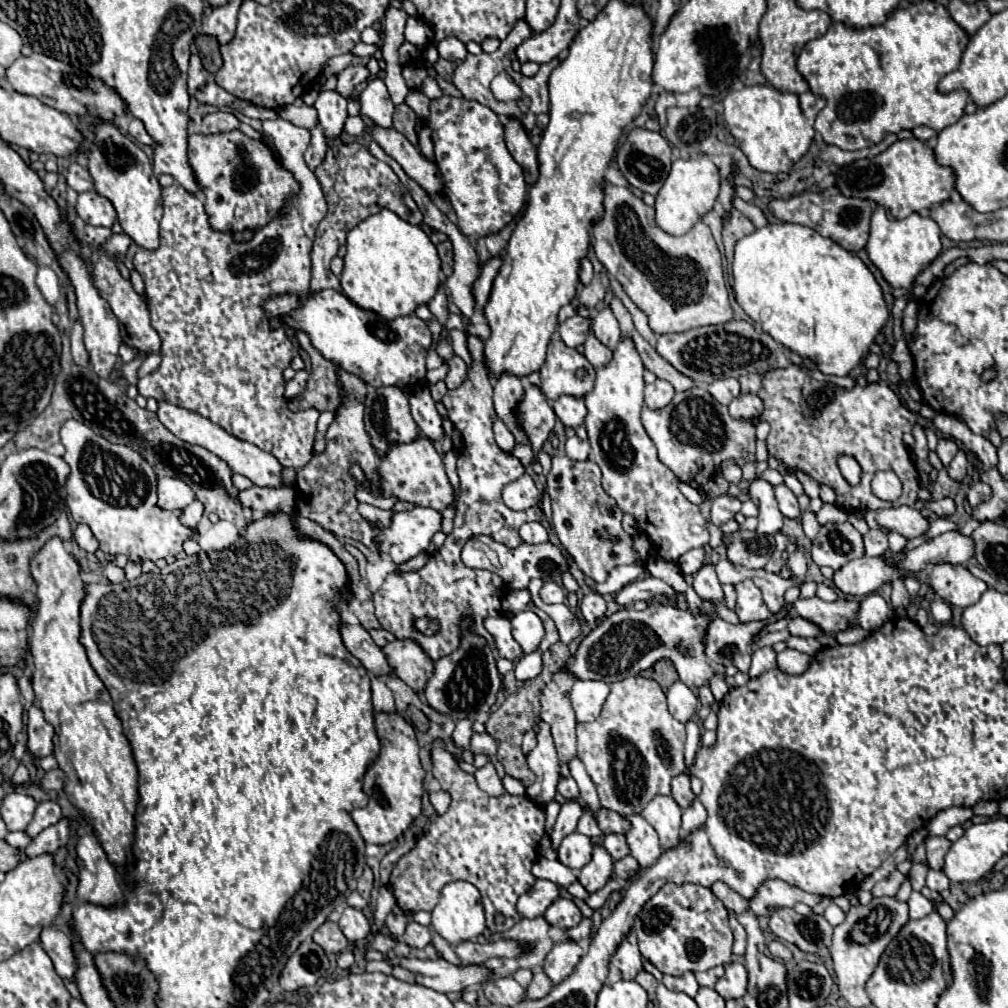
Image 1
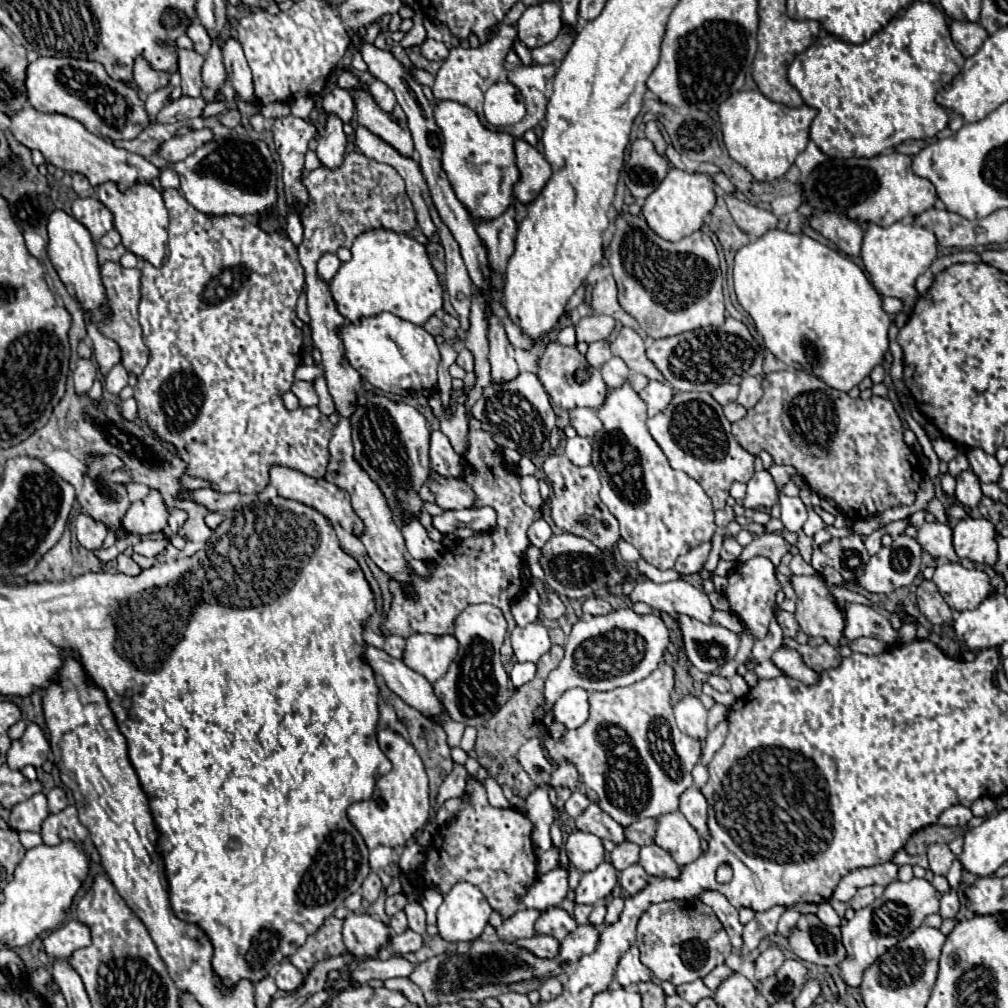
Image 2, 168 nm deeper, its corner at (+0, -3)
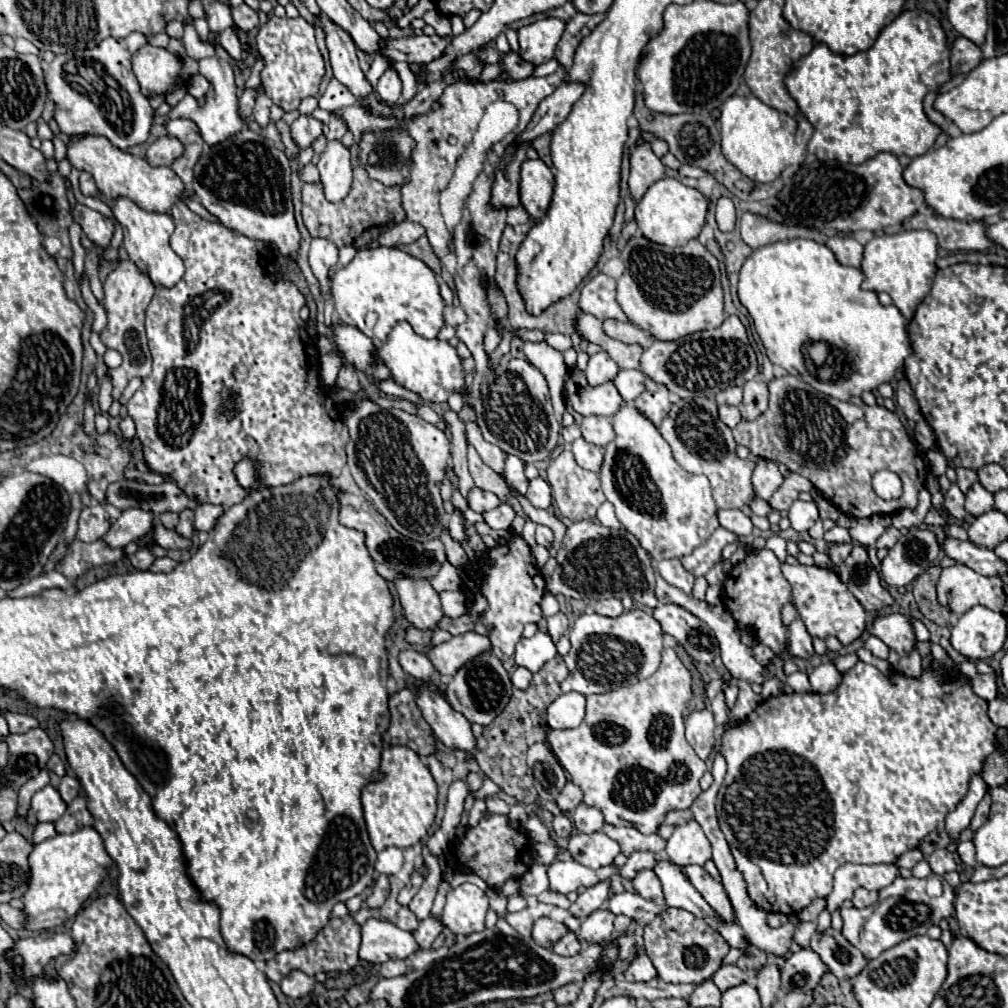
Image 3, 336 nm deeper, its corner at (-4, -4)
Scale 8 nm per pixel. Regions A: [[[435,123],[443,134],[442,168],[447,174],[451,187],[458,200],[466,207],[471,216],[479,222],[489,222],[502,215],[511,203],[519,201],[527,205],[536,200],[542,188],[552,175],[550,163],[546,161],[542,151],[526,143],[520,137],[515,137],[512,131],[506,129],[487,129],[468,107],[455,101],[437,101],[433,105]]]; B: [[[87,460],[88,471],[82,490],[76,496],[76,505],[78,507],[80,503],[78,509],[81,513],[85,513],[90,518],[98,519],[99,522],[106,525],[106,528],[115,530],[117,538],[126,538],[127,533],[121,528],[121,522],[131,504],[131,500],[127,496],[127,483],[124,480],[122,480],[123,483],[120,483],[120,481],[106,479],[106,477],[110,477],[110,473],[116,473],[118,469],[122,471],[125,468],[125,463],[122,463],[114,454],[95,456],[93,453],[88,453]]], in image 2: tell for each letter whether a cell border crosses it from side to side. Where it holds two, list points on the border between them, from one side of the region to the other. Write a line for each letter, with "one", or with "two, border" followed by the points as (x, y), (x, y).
A: two, border (517, 137), (514, 141), (514, 162), (518, 177), (512, 189), (516, 200)
B: one

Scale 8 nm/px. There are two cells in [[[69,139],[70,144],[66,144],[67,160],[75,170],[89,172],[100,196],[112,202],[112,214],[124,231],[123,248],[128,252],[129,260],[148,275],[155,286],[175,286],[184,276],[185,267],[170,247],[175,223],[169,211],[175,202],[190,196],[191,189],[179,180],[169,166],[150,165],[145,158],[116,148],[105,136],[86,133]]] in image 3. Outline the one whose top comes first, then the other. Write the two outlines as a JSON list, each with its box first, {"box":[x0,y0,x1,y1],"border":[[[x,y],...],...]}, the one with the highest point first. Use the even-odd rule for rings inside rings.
[{"box":[66,133,192,213],"border":[[[86,133],[69,139],[70,144],[66,144],[67,160],[75,170],[89,172],[93,176],[100,196],[106,201],[112,202],[123,196],[132,200],[142,210],[169,213],[175,202],[192,194],[191,189],[179,180],[172,168],[150,165],[145,158],[116,148],[105,136]]]},{"box":[111,196,185,287],"border":[[[120,196],[111,203],[112,214],[119,222],[124,233],[123,248],[142,272],[144,272],[155,286],[172,287],[185,274],[182,259],[170,247],[170,236],[174,233],[175,223],[170,213],[142,210],[129,198]]]}]

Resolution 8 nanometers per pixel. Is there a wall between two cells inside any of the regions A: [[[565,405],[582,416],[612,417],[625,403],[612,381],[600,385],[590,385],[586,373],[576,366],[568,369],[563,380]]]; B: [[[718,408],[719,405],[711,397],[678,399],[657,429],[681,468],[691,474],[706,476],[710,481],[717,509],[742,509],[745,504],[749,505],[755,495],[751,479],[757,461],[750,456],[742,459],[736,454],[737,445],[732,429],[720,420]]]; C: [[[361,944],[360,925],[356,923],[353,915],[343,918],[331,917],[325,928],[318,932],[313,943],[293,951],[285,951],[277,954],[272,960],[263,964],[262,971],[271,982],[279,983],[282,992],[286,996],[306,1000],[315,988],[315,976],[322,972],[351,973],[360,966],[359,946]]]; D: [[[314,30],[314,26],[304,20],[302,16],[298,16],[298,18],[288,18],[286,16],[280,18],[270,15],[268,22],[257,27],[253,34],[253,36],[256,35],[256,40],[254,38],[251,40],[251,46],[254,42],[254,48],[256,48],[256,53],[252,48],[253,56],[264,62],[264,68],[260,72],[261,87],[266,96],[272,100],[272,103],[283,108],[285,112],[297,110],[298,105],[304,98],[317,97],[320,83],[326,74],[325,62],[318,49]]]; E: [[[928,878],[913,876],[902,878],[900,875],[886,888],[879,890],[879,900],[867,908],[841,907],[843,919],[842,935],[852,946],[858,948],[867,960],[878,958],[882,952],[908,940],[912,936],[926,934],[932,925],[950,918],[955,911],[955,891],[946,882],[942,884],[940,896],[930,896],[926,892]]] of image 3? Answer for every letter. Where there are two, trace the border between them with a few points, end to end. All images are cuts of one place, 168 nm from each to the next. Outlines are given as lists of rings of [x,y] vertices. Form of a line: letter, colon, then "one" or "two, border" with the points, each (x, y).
A: one
B: one
C: two, border (314, 978), (300, 969), (292, 969), (279, 983)
D: one
E: one

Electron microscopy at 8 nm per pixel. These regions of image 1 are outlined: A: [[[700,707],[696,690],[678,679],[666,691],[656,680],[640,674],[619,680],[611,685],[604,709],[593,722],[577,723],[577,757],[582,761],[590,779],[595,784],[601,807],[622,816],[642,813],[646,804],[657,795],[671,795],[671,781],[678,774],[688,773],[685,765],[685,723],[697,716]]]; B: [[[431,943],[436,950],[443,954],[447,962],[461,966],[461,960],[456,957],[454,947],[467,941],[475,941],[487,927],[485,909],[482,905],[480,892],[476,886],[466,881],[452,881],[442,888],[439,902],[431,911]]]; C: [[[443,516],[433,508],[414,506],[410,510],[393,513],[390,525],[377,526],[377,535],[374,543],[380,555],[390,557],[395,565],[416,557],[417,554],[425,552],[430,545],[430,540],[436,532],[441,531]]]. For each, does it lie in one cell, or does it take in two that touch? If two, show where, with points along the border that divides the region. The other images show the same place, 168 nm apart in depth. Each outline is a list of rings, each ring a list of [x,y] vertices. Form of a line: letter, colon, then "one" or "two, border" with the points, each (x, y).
A: two, border (665, 691), (667, 710), (675, 719), (684, 724)
B: two, border (432, 930), (436, 931), (453, 948)
C: one

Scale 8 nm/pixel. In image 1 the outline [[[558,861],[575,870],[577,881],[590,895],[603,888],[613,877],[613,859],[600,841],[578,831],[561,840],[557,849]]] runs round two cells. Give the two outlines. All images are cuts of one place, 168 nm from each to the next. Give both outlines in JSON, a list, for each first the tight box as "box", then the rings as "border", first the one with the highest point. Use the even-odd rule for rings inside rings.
[{"box":[557,831,594,871],"border":[[[578,831],[568,834],[558,845],[557,856],[564,866],[580,871],[591,859],[594,840]]]},{"box":[576,841,613,895],"border":[[[594,841],[590,862],[576,872],[577,881],[590,895],[603,888],[613,877],[613,859],[600,841]]]}]

